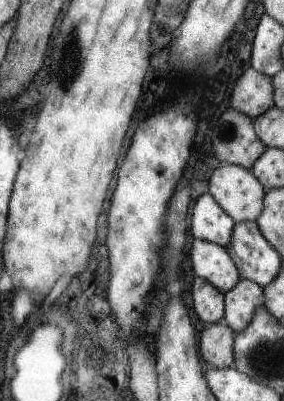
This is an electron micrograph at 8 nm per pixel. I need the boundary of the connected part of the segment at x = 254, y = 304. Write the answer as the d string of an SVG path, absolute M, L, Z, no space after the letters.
M241 278L226 296L226 315L223 322L230 325L235 332L249 327L255 312L263 306L265 288L257 282Z

